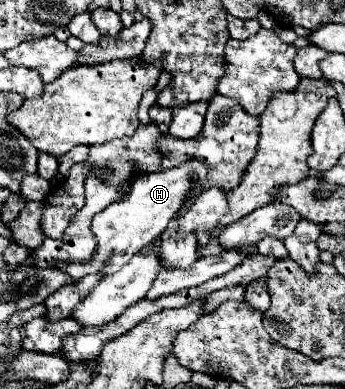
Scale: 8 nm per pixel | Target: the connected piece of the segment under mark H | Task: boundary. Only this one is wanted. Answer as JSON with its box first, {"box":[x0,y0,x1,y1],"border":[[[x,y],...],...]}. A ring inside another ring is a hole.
{"box":[57,159,209,279],"border":[[[187,159],[185,163],[165,169],[161,173],[145,173],[135,178],[135,181],[131,182],[131,191],[125,201],[113,203],[93,217],[93,233],[99,237],[93,259],[87,263],[61,263],[57,267],[65,269],[65,273],[77,279],[91,273],[117,273],[133,257],[133,253],[137,253],[137,249],[141,249],[143,245],[153,241],[153,237],[159,237],[165,231],[169,221],[189,201],[195,181],[205,179],[207,173],[209,167],[205,163],[201,163],[199,159]]]}

